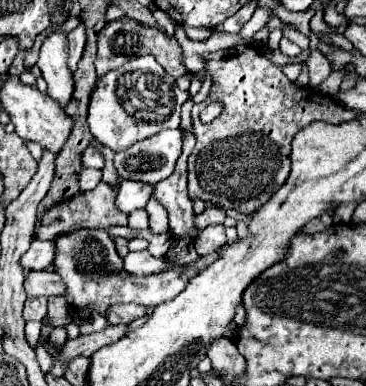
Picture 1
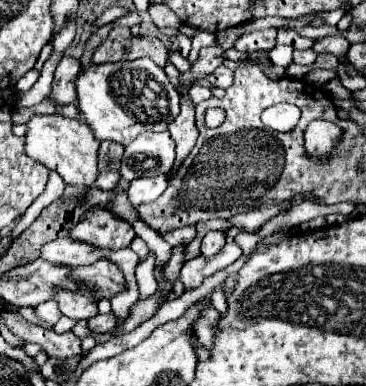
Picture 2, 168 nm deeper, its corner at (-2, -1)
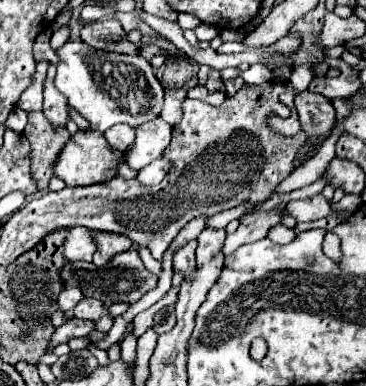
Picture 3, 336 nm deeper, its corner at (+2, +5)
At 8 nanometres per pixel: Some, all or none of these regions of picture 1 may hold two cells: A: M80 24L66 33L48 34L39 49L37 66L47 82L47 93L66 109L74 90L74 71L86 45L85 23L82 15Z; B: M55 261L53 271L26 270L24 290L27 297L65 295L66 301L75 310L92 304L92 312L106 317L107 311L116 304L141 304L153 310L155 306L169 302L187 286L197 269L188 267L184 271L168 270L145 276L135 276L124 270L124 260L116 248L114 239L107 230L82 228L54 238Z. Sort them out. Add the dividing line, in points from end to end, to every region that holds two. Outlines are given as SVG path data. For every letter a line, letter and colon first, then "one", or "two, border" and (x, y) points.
A: two, border (67, 34), (67, 66), (73, 71)
B: two, border (53, 271), (62, 280), (65, 294)

